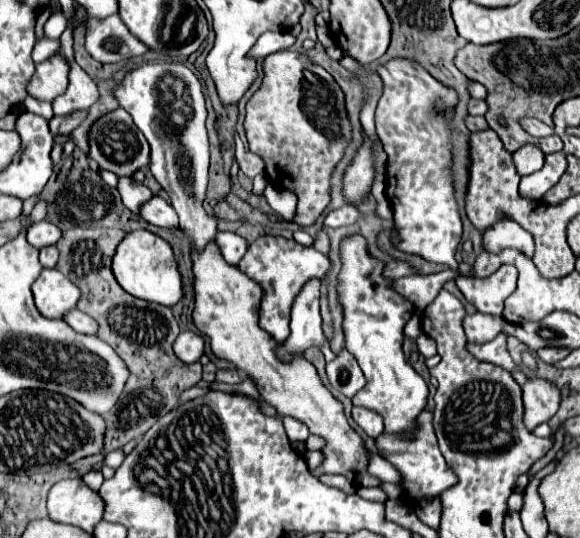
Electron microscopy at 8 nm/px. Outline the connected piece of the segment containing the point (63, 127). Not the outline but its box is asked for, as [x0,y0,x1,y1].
[50,111,88,135]

